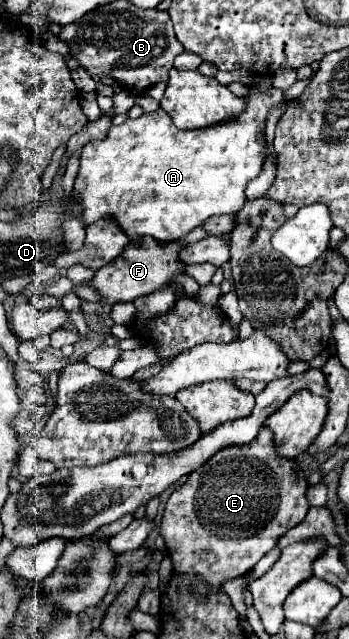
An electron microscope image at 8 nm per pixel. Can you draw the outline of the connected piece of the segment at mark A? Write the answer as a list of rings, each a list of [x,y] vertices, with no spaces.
[[[271,89],[267,93],[261,93],[261,91],[251,91],[247,97],[247,109],[245,113],[241,113],[239,117],[235,119],[229,119],[225,123],[219,123],[219,125],[213,125],[213,127],[205,127],[205,129],[193,129],[193,131],[181,131],[173,125],[171,117],[163,111],[163,109],[157,109],[153,113],[143,113],[139,119],[127,119],[123,125],[119,127],[113,127],[107,131],[107,137],[101,139],[101,141],[89,141],[83,149],[81,149],[81,165],[79,165],[79,171],[77,171],[77,177],[75,177],[75,183],[73,183],[73,191],[77,193],[77,199],[81,201],[81,221],[85,227],[89,227],[91,223],[99,221],[99,219],[113,219],[121,231],[129,237],[131,243],[139,243],[143,237],[153,237],[157,243],[161,245],[167,245],[167,243],[179,243],[187,237],[189,231],[193,231],[195,227],[201,227],[205,223],[205,219],[213,217],[213,215],[223,215],[223,213],[237,213],[241,209],[241,205],[245,203],[245,185],[255,179],[259,173],[261,173],[261,167],[263,167],[263,157],[261,157],[261,133],[263,133],[263,127],[265,127],[265,117],[267,117],[267,111],[275,109],[275,107],[287,107],[289,103],[283,103],[283,93],[279,89]]]

